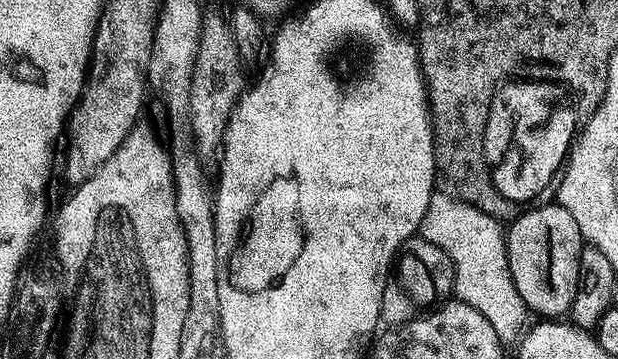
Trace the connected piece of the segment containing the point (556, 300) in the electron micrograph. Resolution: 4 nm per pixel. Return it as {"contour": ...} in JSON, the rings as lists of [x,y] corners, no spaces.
{"contour":[[[551,204],[524,212],[513,219],[509,226],[505,231],[508,268],[527,311],[534,313],[535,310],[542,314],[538,316],[546,320],[565,315],[576,296],[580,252],[584,245],[572,212],[563,206]]]}

